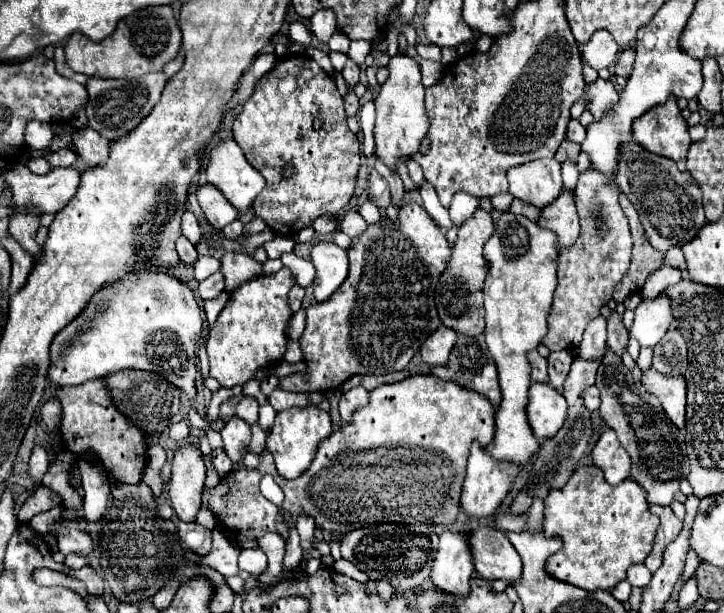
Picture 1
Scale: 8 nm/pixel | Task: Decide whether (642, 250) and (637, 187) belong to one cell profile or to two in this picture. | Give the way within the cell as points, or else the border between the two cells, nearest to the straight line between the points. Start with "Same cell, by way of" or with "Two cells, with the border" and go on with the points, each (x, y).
Two cells, with the border (620, 192), (627, 195), (631, 200), (632, 206), (637, 210), (651, 247), (657, 251), (662, 251), (664, 254)

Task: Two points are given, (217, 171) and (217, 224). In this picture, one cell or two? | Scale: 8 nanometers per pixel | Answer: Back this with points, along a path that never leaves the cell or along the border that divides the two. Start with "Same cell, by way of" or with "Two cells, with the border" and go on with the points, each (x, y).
Two cells, with the border (205, 182), (219, 189), (225, 196), (225, 199), (236, 209), (237, 213)

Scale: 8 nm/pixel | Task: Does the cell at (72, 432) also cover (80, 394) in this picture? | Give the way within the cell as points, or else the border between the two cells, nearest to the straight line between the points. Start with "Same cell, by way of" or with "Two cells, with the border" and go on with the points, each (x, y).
Same cell, by way of (75, 427)

